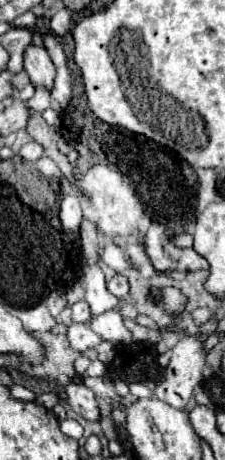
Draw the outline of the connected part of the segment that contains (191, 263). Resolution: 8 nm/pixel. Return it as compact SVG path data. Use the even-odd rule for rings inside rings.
M153 221L147 231L145 247L147 247L147 255L157 271L169 271L169 269L177 269L177 271L203 269L203 271L207 271L209 269L209 263L193 247L179 249L179 247L171 245L165 235L165 227L157 221Z

